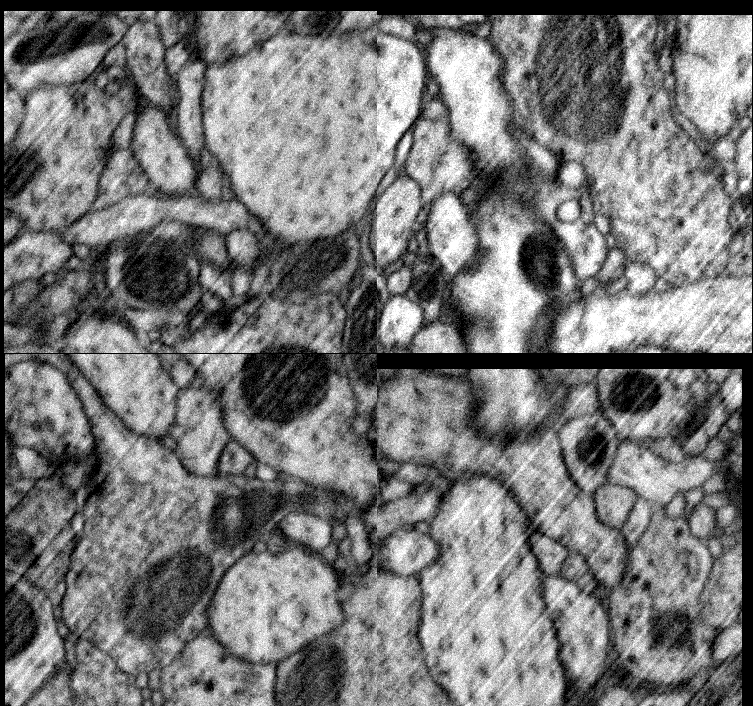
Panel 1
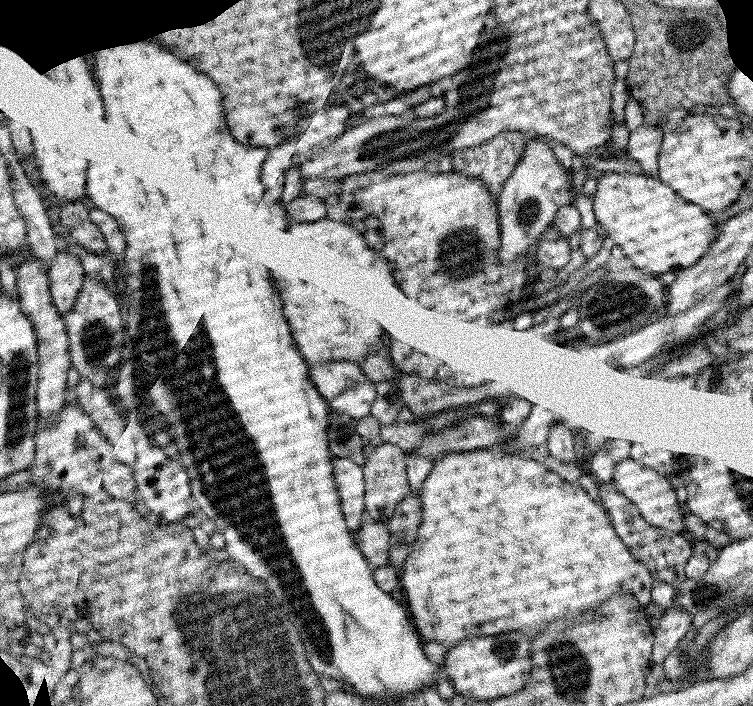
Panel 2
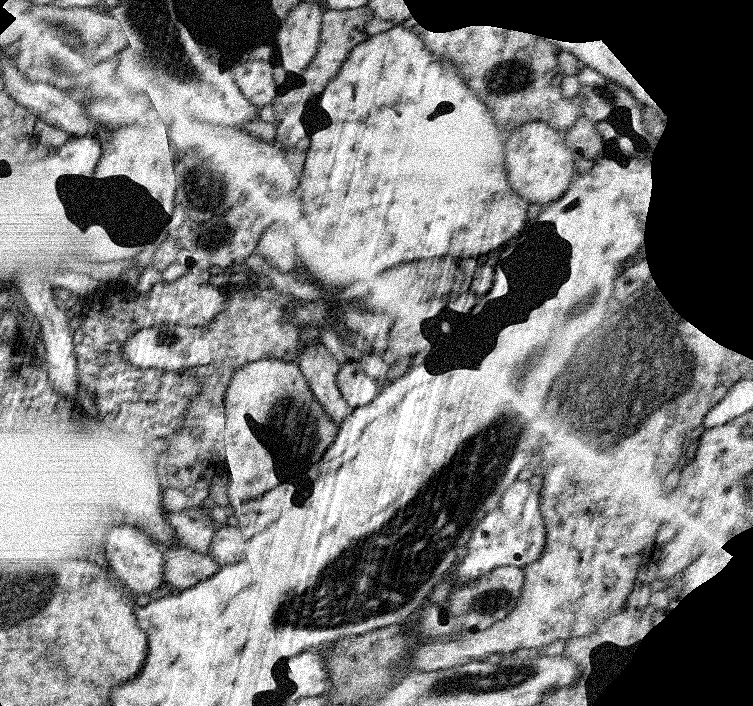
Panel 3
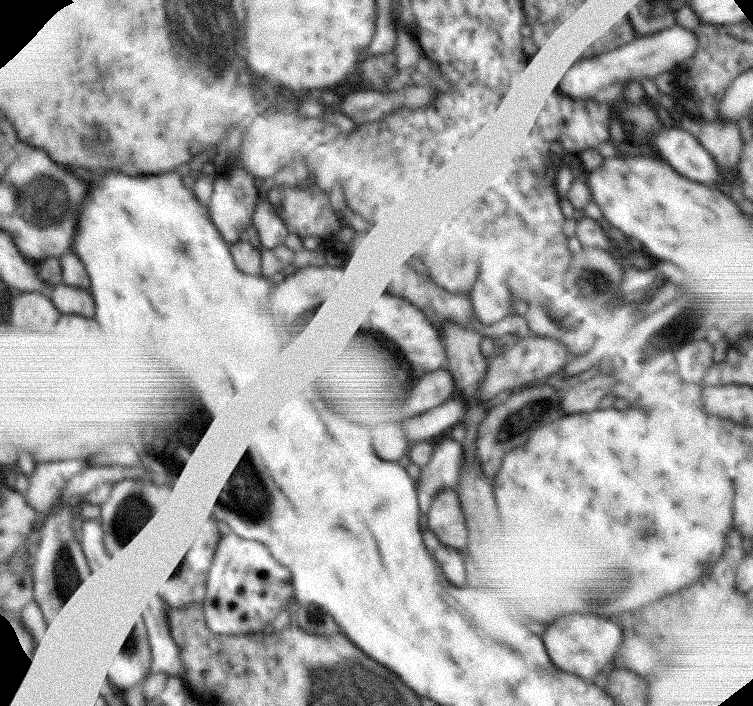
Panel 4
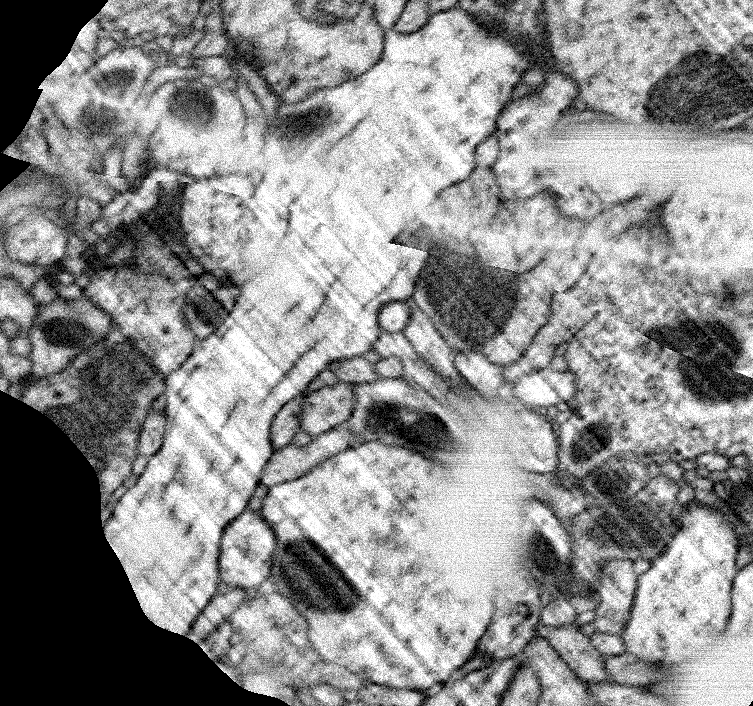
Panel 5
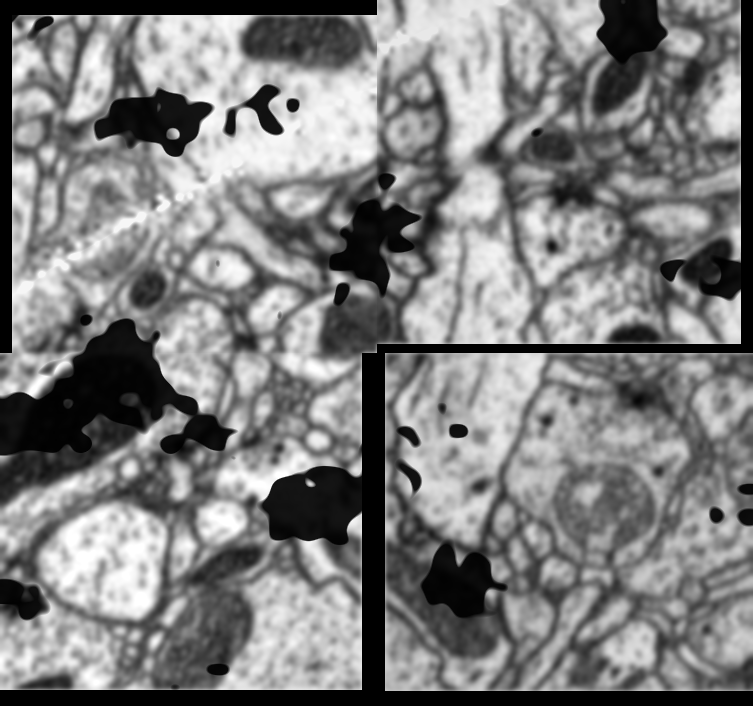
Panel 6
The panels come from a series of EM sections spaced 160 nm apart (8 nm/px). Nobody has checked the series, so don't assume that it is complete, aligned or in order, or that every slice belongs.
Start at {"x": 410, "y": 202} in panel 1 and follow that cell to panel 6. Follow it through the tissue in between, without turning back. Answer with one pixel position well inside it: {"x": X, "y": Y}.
{"x": 409, "y": 134}

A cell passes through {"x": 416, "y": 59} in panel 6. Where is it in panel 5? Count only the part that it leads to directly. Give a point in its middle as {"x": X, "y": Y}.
{"x": 291, "y": 462}

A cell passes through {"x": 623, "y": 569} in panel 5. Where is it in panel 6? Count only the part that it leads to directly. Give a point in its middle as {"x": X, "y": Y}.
{"x": 49, "y": 193}

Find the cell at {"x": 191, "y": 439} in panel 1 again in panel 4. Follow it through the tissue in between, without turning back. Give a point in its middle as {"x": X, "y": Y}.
{"x": 490, "y": 299}

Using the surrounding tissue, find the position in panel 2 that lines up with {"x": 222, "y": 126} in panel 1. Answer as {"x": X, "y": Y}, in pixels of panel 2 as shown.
{"x": 575, "y": 526}

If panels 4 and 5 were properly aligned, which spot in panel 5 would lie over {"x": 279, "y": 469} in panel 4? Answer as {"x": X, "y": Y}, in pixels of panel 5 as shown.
{"x": 321, "y": 211}

